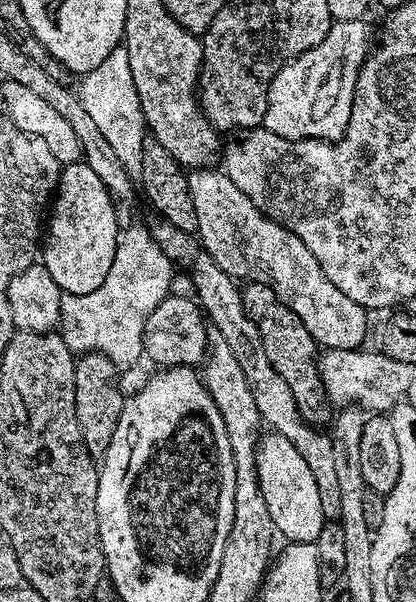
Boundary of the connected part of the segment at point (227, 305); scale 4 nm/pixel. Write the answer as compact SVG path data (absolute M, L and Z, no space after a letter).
M155 220L155 223L150 223L149 229L155 238L155 242L165 252L165 256L170 258L176 267L184 266L191 273L191 282L195 285L193 291L194 297L197 299L204 315L209 319L210 325L217 331L221 332L221 336L225 336L225 344L229 344L230 350L233 352L233 357L237 360L237 364L241 364L241 372L245 375L245 380L249 383L250 391L253 392L253 398L256 401L257 410L260 419L272 431L281 433L293 446L297 452L300 452L301 458L309 465L309 470L313 475L313 480L316 481L318 496L322 508L322 514L326 521L336 521L341 512L341 491L338 485L338 475L334 461L333 444L330 435L323 431L320 427L315 427L304 419L301 414L293 392L286 383L281 374L273 368L273 364L269 364L269 356L265 356L265 344L261 344L261 332L257 332L257 324L253 324L253 320L249 320L249 316L245 312L243 304L243 295L240 287L237 285L236 279L230 274L225 273L219 265L216 264L206 250L203 249L198 237L195 234L185 232L181 228L173 228L173 224L162 220Z

